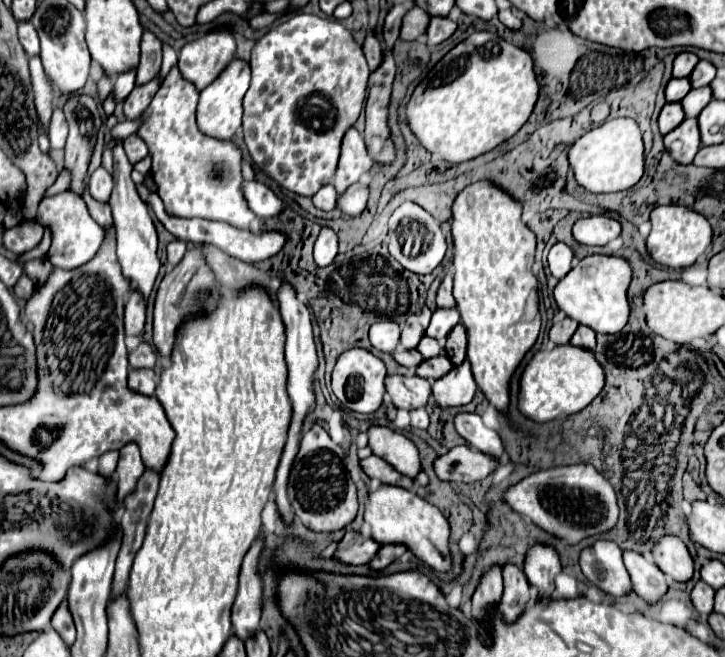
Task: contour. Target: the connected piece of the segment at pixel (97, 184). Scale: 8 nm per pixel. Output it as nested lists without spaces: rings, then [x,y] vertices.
[[[98,167],[98,169],[90,175],[88,187],[90,187],[90,195],[92,195],[94,199],[98,199],[98,201],[108,201],[110,191],[112,191],[112,175],[110,175],[104,167]]]

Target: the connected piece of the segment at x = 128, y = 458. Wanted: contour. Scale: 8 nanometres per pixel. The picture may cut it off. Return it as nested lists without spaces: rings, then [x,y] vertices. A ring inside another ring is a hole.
[[[126,443],[120,449],[120,461],[114,471],[116,481],[118,481],[118,501],[122,507],[122,501],[128,493],[134,491],[138,477],[144,473],[144,463],[140,457],[140,449],[136,443]]]

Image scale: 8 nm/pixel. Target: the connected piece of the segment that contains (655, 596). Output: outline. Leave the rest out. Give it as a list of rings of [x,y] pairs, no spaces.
[[[636,551],[622,553],[626,571],[630,573],[634,591],[648,603],[656,603],[668,589],[664,573],[646,557],[638,557]]]

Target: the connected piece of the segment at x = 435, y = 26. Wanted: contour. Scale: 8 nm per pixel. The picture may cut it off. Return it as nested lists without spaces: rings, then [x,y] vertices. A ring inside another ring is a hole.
[[[432,17],[426,29],[426,45],[438,45],[456,31],[456,23],[448,17]]]

